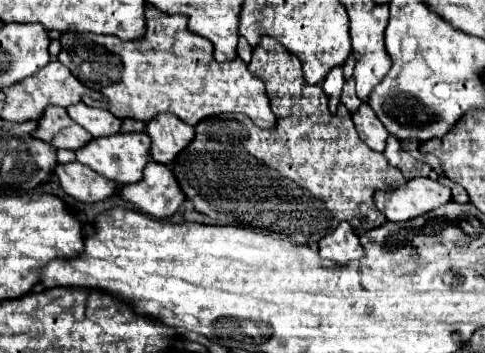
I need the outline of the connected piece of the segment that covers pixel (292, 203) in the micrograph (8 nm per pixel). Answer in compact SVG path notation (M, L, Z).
M261 37L259 47L253 49L253 59L249 63L249 71L261 77L267 89L267 97L271 101L271 109L277 115L277 123L273 129L259 129L245 115L231 113L223 117L207 117L195 125L193 141L175 157L169 165L175 179L179 181L181 191L193 203L195 211L205 213L219 225L231 223L249 223L251 213L255 213L255 223L263 221L263 215L273 215L275 229L281 231L275 235L287 235L293 241L319 241L327 233L333 233L341 221L347 221L355 233L365 233L371 227L379 227L387 221L373 203L373 193L379 189L395 189L405 185L405 177L397 167L391 167L383 153L375 153L367 149L359 135L355 133L355 125L351 121L351 113L345 105L337 107L337 113L329 113L327 95L321 85L309 85L301 71L301 61L295 59L277 39Z

